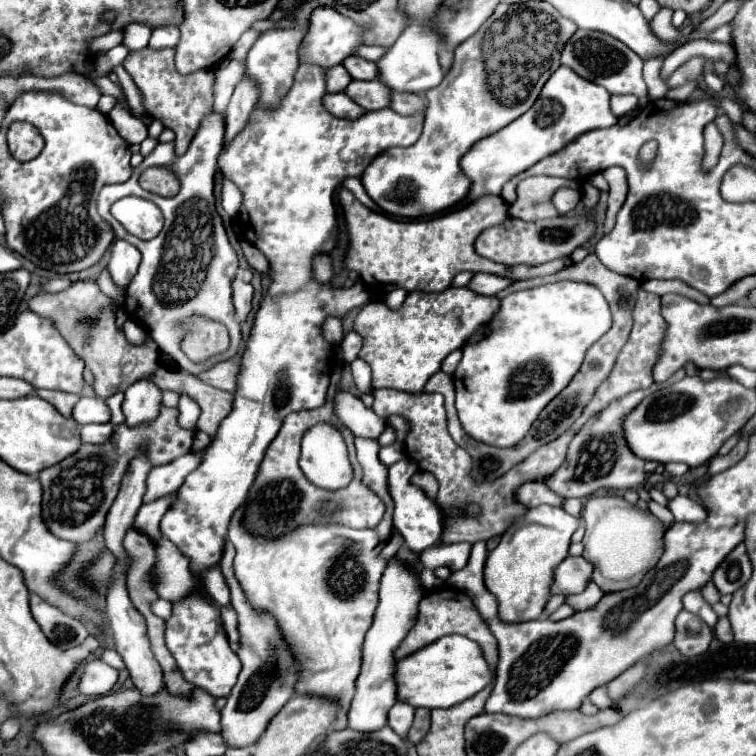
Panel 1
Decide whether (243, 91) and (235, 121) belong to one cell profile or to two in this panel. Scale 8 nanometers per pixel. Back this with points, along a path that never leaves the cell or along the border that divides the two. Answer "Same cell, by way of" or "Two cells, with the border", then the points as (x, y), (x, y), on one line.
Same cell, by way of (243, 116), (236, 123)

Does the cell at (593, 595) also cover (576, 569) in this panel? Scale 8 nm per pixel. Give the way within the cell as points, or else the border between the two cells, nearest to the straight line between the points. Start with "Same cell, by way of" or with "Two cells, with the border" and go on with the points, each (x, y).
Two cells, with the border (566, 598), (574, 594), (582, 593), (587, 588), (588, 585)

